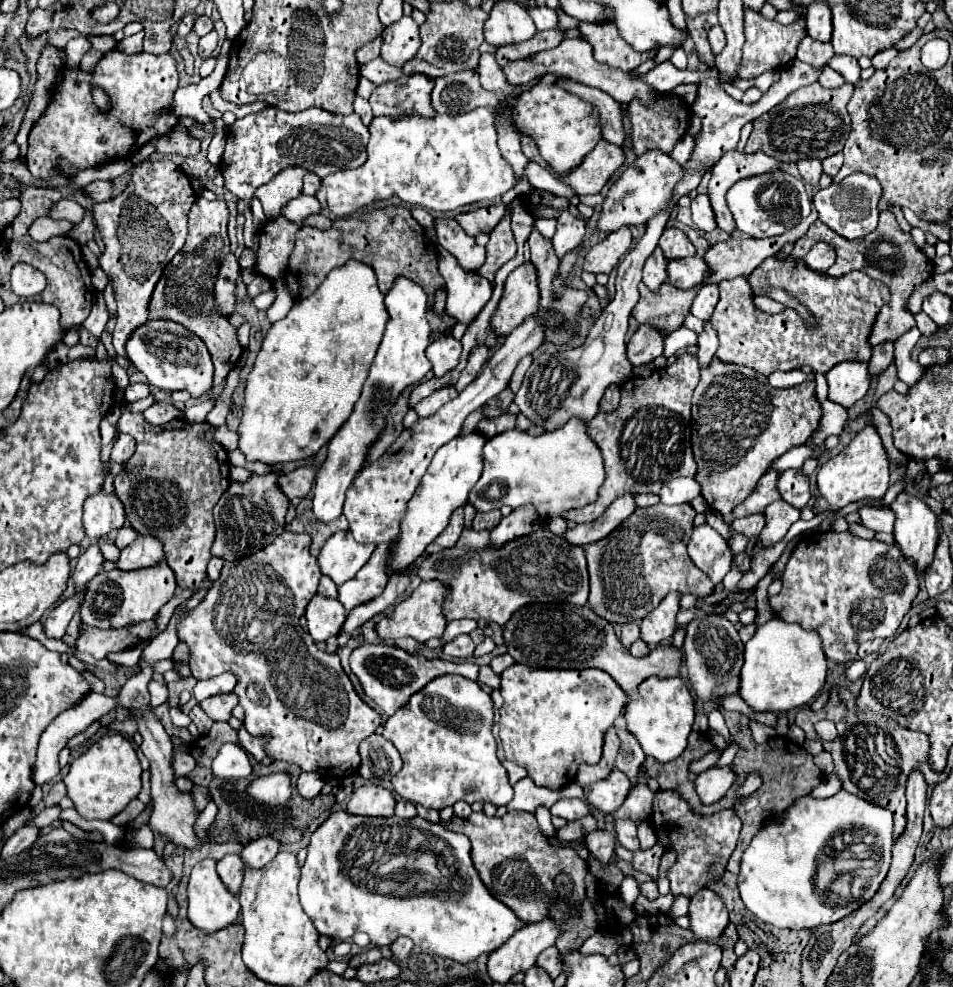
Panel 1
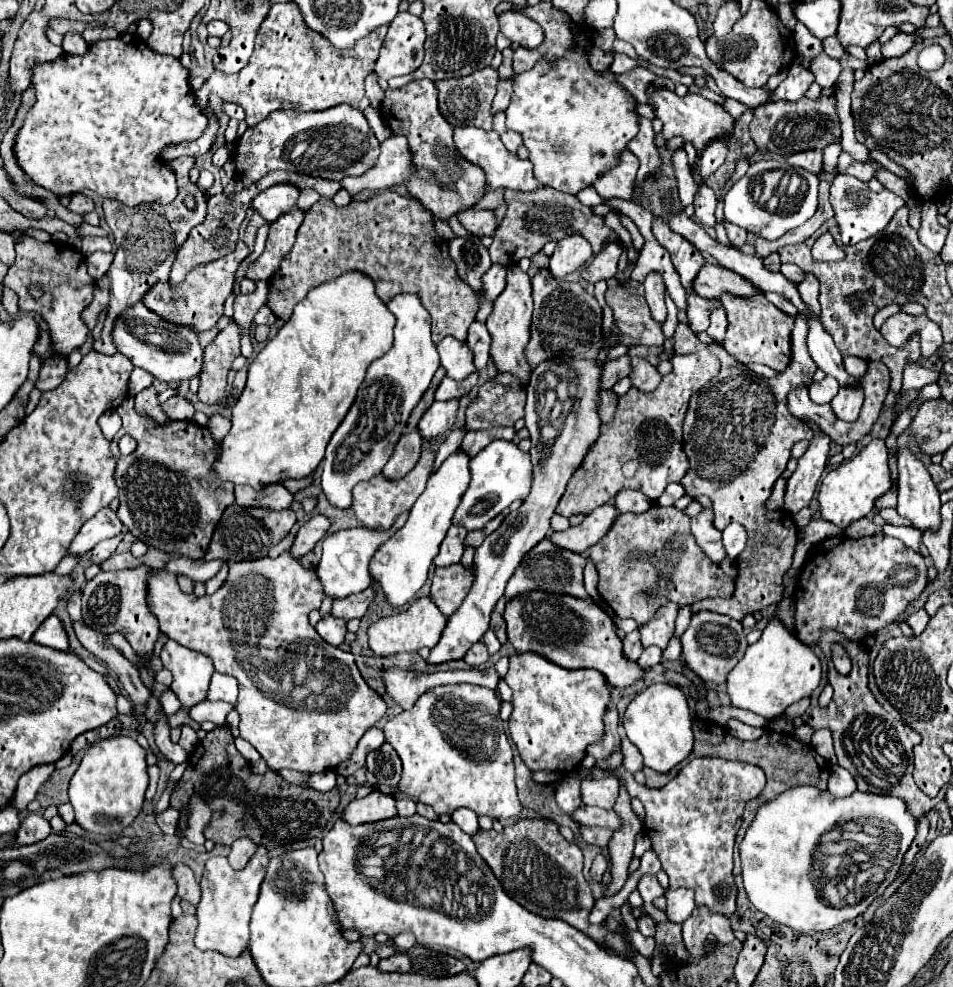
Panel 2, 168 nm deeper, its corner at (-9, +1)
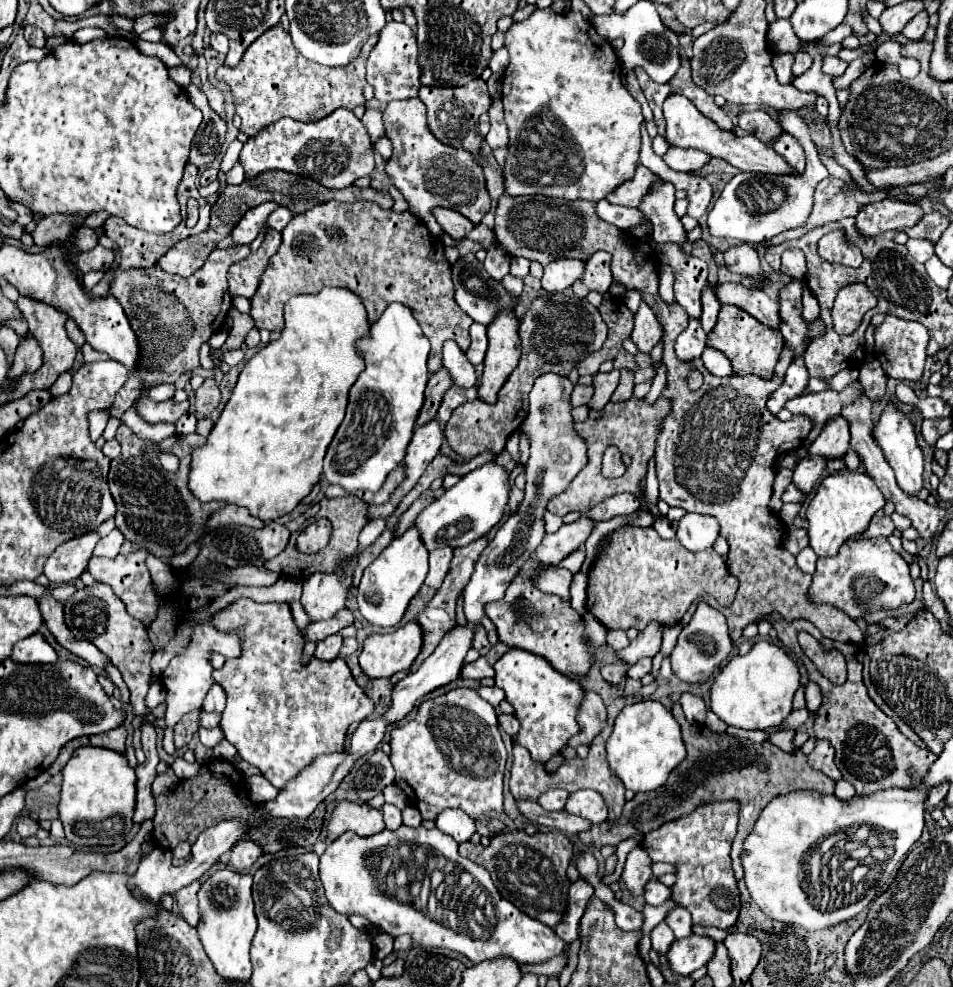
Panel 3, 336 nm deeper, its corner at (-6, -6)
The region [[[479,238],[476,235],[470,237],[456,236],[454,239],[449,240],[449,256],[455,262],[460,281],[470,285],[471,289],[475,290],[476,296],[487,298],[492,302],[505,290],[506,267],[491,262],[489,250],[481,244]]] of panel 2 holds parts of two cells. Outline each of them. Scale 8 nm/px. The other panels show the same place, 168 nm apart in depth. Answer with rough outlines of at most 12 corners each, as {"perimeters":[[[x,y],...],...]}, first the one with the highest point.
{"perimeters":[[[480,237],[449,240],[460,281],[480,296],[491,267]],[[492,263],[480,298],[493,301],[505,290],[506,267]]]}

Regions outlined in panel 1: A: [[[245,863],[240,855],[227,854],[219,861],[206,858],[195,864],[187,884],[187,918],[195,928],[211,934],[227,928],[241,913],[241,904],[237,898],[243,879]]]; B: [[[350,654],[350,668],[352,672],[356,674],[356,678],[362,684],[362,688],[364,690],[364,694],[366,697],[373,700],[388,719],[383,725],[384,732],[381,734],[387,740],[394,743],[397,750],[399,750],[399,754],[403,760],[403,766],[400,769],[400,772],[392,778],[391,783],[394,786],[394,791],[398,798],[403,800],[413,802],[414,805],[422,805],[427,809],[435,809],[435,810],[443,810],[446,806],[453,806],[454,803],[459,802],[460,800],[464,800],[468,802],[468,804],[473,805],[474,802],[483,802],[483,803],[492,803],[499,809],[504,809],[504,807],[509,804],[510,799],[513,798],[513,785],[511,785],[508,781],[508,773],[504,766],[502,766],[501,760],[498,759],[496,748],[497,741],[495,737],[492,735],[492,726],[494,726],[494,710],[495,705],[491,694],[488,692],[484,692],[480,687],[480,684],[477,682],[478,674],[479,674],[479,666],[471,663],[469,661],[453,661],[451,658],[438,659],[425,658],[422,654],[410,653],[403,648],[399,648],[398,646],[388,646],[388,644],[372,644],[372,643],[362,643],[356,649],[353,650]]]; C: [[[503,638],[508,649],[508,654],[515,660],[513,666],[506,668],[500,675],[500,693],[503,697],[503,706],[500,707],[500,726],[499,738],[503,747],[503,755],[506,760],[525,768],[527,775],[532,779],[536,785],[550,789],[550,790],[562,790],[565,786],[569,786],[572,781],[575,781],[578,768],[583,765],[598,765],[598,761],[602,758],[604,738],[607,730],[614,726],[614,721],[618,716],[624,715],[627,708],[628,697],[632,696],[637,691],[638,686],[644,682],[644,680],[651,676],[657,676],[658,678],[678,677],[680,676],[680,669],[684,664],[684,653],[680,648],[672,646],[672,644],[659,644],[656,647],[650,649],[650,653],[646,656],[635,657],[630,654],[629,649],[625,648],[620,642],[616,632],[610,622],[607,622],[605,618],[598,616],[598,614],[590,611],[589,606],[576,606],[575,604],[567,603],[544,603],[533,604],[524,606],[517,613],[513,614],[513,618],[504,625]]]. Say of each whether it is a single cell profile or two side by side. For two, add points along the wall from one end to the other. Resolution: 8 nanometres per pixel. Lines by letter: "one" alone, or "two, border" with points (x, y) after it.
A: two, border (217, 861), (216, 871), (222, 884), (236, 897)
B: two, border (476, 681), (456, 673), (442, 673), (434, 677), (422, 689), (418, 689), (388, 717)
C: two, border (515, 663), (527, 665), (531, 669), (595, 667), (606, 671), (629, 695)

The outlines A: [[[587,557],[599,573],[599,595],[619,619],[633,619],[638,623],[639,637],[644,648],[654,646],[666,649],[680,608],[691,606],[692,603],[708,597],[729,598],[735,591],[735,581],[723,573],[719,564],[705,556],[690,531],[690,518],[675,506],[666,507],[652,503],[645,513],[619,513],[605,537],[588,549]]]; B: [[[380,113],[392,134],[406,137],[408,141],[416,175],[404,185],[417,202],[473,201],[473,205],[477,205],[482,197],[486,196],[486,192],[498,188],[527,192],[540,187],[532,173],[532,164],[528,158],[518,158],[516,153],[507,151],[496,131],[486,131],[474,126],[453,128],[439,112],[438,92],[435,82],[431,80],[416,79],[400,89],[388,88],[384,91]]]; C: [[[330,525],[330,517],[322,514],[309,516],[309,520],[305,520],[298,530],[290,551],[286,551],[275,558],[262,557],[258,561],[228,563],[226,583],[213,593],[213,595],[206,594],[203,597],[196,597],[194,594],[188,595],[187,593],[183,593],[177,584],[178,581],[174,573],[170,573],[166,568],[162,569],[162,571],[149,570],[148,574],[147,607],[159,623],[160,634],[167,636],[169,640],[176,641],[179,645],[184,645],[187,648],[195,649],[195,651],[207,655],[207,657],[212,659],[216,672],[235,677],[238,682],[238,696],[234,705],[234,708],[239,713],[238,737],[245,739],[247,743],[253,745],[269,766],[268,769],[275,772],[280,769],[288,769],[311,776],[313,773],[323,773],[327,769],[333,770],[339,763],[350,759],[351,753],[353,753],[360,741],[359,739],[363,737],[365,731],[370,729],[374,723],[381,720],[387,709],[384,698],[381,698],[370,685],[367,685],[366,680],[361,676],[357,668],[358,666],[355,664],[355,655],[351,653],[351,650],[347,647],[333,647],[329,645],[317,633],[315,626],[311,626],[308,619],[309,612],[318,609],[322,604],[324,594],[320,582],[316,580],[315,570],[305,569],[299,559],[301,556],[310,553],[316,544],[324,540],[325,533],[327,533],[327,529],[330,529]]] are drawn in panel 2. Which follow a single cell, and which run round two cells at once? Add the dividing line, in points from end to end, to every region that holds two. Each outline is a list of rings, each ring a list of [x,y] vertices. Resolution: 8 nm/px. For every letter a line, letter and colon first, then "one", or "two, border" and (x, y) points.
A: two, border (680, 607), (676, 603), (666, 603), (648, 621), (639, 626)
B: two, border (454, 128), (454, 147), (467, 160), (480, 166), (485, 175), (486, 191)
C: one

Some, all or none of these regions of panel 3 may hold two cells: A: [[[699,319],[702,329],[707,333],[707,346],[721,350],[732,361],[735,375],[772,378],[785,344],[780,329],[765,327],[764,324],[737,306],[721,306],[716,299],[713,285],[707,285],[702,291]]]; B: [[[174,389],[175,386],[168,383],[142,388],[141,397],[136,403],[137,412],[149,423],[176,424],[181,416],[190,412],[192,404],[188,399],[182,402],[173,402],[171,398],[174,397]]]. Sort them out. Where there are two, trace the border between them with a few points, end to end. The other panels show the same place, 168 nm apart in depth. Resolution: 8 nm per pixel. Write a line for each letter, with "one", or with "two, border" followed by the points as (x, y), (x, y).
A: two, border (721, 306), (713, 328), (707, 333)
B: two, border (141, 397), (146, 396), (155, 400), (170, 399)

